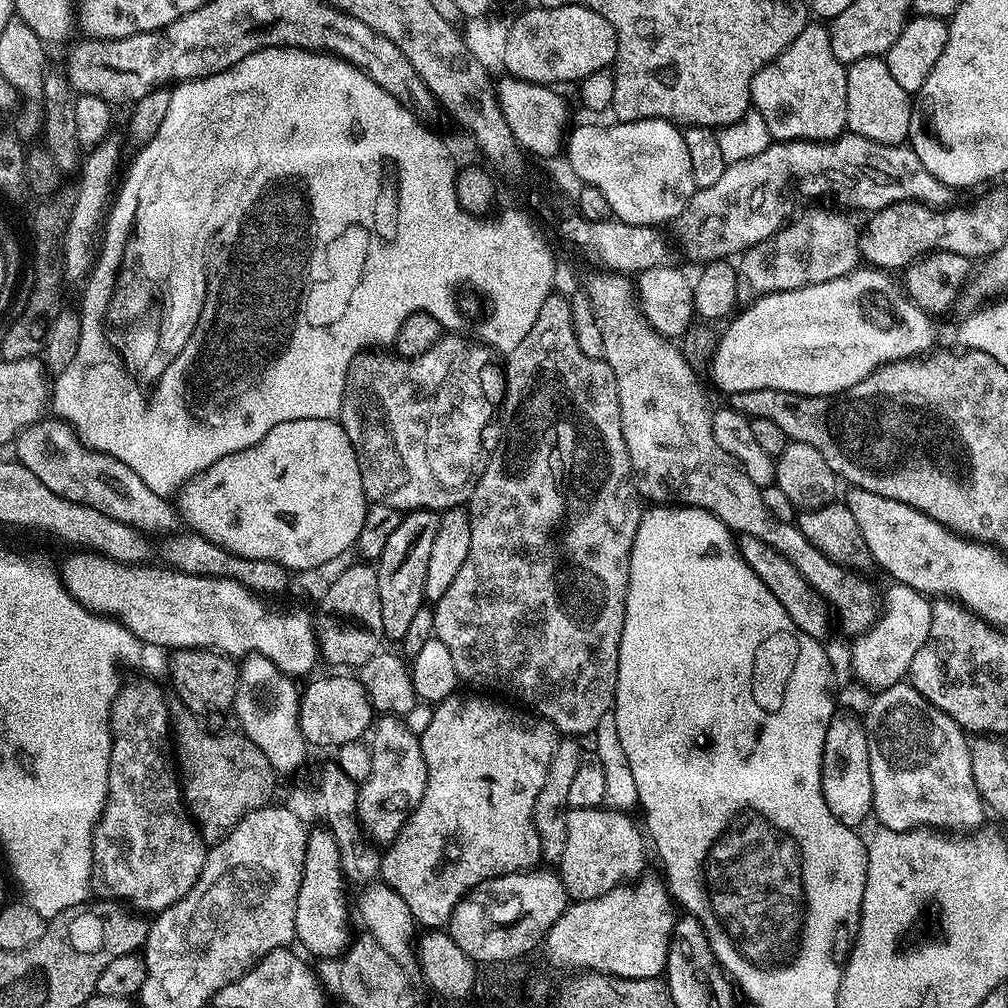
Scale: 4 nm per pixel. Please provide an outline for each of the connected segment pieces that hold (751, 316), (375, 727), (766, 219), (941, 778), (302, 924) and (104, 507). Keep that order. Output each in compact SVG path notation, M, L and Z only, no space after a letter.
M857 266L851 272L842 274L842 278L834 278L830 282L818 282L798 290L789 292L772 292L769 296L757 296L751 301L752 305L743 312L737 311L735 315L727 321L725 332L719 333L720 341L716 347L716 353L710 365L710 377L724 394L733 392L745 392L746 390L786 390L799 396L830 396L837 397L841 392L850 390L858 382L862 382L866 377L884 368L888 364L898 364L911 361L913 358L923 357L933 351L932 343L936 340L936 328L932 325L933 317L922 311L915 301L908 296L906 288L899 279L896 280L891 271L871 266Z
M380 714L375 717L370 729L370 774L359 781L356 790L356 818L359 821L362 832L373 845L387 846L400 833L402 826L408 821L409 812L413 812L422 802L422 794L426 794L426 758L422 758L422 746L420 737L414 735L408 729L407 723L401 717L391 714Z
M851 134L838 136L831 142L827 140L781 140L779 142L772 142L768 148L762 150L760 154L756 154L754 157L750 157L744 161L738 161L736 164L729 164L727 170L722 174L722 178L718 178L718 182L714 182L714 186L697 188L696 193L690 198L690 202L684 207L684 213L678 218L680 234L684 238L689 250L692 251L693 256L700 260L699 262L736 258L747 250L747 248L752 248L763 240L769 240L779 228L783 228L785 224L789 223L797 211L795 208L803 200L818 200L814 202L820 202L823 196L828 196L831 192L836 195L837 202L841 204L837 205L841 209L849 210L848 208L857 208L858 211L864 212L863 214L871 214L891 204L901 204L907 200L913 200L918 204L927 205L933 210L940 210L947 205L944 203L947 202L948 196L950 196L949 189L945 188L938 178L934 178L934 174L930 174L930 170L926 170L926 166L922 166L922 162L918 162L918 154L914 154L911 147L908 146L879 144L870 138L862 138L861 136L853 136Z
M901 682L877 691L876 696L872 700L872 705L868 708L868 713L863 713L862 719L864 729L868 735L868 749L870 750L870 778L874 782L874 798L872 799L872 810L875 819L880 819L879 822L883 827L890 830L898 830L899 832L909 832L912 828L922 828L925 830L947 830L952 834L972 834L976 827L984 820L984 811L986 805L980 799L980 791L974 782L974 774L972 773L972 750L970 747L969 737L964 729L949 718L946 714L942 714L942 710L938 710L930 702L926 702L926 698L922 698L922 694L918 694L918 690L912 687L911 683Z
M327 826L312 828L308 833L302 882L298 890L298 906L294 914L296 923L296 940L304 943L308 952L316 956L336 956L347 949L350 943L348 936L348 910L344 906L344 888L346 881L340 871L338 842Z
M48 419L37 420L14 441L15 459L26 466L30 474L39 478L49 490L54 490L54 494L62 494L62 498L70 498L70 502L110 514L110 518L118 518L118 522L126 522L126 526L134 526L149 537L164 538L177 531L175 528L182 520L168 496L159 496L150 490L126 462L85 447L62 420Z

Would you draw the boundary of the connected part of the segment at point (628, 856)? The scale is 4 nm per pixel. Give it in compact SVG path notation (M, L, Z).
M607 806L599 808L569 808L566 814L566 850L558 861L558 875L573 901L598 898L610 890L641 879L644 868L646 836L641 825L631 820L629 813Z

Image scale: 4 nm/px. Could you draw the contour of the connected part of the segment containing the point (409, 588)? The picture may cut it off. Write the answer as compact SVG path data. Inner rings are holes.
M413 510L401 519L398 530L390 534L386 550L375 565L378 574L378 598L382 602L382 630L389 641L400 642L414 614L425 607L426 566L434 534L438 534L440 516L432 510Z

